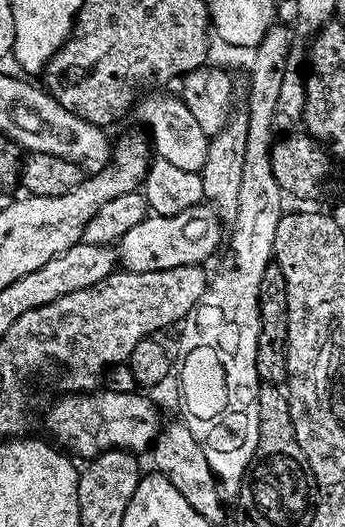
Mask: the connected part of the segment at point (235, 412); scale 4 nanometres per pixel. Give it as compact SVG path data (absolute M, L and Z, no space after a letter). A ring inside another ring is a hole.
M274 23L263 35L263 39L252 50L253 62L249 65L249 99L247 106L247 151L243 155L243 183L239 186L239 211L231 222L233 235L229 243L229 266L222 273L212 274L206 284L205 293L199 304L192 309L185 320L180 322L181 342L177 349L181 352L181 405L185 408L183 422L202 445L211 471L222 494L236 494L241 487L245 472L249 470L255 447L259 443L259 387L263 384L257 376L255 355L257 340L261 330L259 315L259 287L263 271L274 260L275 231L283 216L281 197L283 190L275 179L271 167L273 116L278 116L279 89L282 86L284 69L287 67L288 51L291 44L291 29L287 24Z

